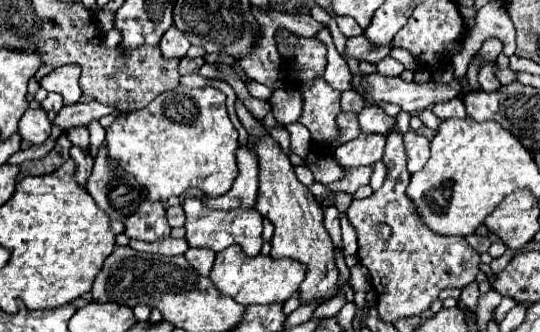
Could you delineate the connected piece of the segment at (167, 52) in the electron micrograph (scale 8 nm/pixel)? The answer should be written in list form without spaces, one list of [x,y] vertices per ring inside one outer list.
[[[171,27],[163,35],[159,47],[161,47],[161,51],[163,51],[165,57],[185,57],[187,49],[191,47],[191,43],[187,41],[187,37],[183,37],[183,33],[177,27]]]

